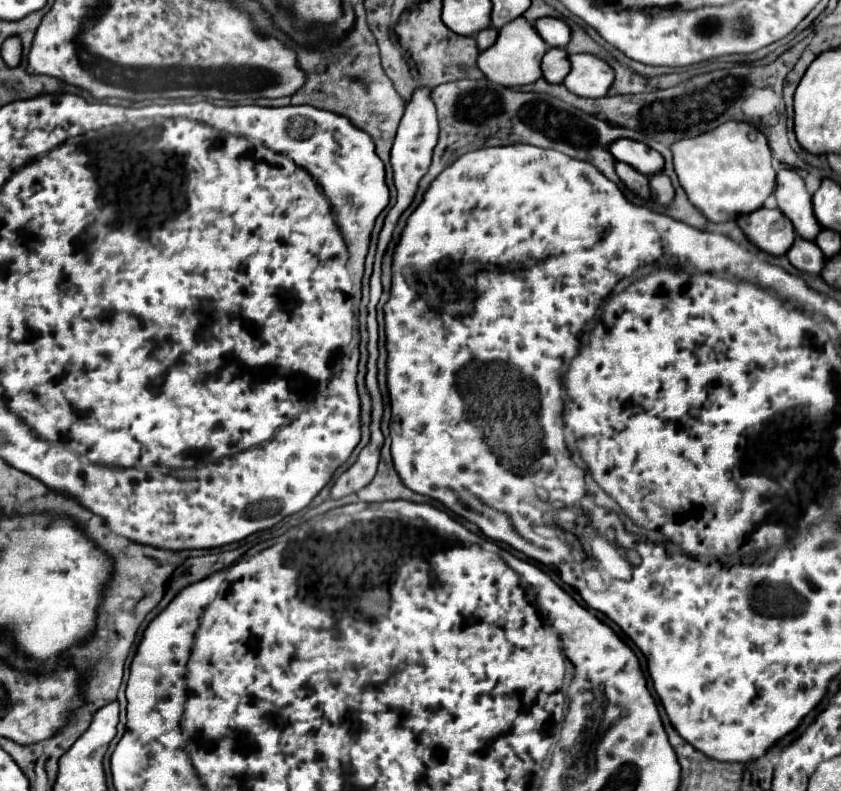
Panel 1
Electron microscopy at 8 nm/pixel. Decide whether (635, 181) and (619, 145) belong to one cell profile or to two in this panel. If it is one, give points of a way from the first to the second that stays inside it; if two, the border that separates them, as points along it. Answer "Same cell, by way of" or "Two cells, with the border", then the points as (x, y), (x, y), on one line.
Two cells, with the border (617, 160), (624, 163), (628, 163), (628, 165), (631, 165), (634, 169), (637, 169), (638, 171), (640, 171), (640, 173), (645, 173), (649, 176)

